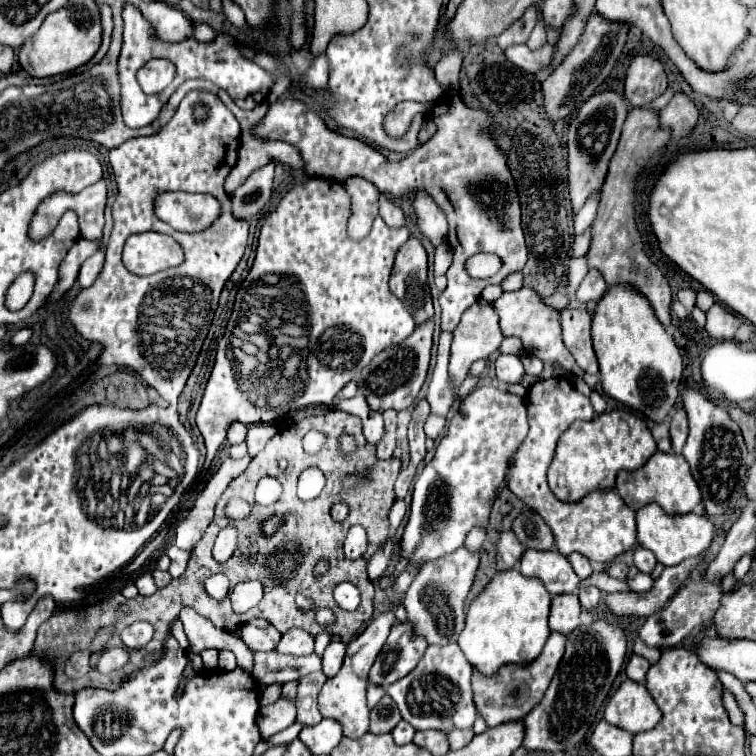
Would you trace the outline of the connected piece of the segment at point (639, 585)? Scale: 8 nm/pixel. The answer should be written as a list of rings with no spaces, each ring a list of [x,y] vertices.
[[[637,573],[635,577],[625,577],[625,583],[633,589],[633,591],[649,591],[653,585],[653,579],[649,575]]]

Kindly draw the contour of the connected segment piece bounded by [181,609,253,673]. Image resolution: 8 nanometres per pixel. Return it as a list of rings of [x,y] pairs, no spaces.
[[[181,609],[181,623],[185,627],[185,633],[191,643],[191,653],[201,653],[207,647],[213,649],[229,649],[237,657],[237,667],[243,671],[253,671],[253,653],[245,647],[245,643],[239,637],[233,637],[217,627],[213,627],[211,621],[195,613],[193,609]]]

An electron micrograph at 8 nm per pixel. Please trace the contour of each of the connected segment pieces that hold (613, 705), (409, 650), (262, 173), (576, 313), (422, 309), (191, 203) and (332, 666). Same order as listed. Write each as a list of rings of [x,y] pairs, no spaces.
[[[623,681],[605,705],[605,721],[627,729],[629,733],[643,733],[661,721],[663,713],[645,685]]]
[[[395,621],[387,637],[387,643],[383,645],[369,671],[369,681],[385,687],[405,677],[407,673],[411,673],[411,669],[417,667],[427,647],[429,643],[425,641],[425,637],[415,635],[413,625],[409,621]]]
[[[267,165],[265,169],[259,169],[253,173],[245,185],[241,185],[237,191],[231,193],[233,201],[233,215],[241,219],[255,217],[263,205],[271,197],[271,185],[273,185],[273,165]]]
[[[567,307],[559,311],[563,341],[567,349],[573,353],[579,367],[591,375],[599,373],[597,357],[591,343],[591,315],[585,309]]]
[[[409,237],[399,247],[389,287],[413,313],[417,325],[433,317],[433,301],[427,285],[427,253],[421,239]]]
[[[165,193],[165,197],[157,197],[155,213],[175,231],[199,233],[213,225],[221,209],[219,202],[205,193]]]
[[[341,641],[329,643],[325,655],[321,657],[321,659],[323,659],[323,673],[325,673],[327,677],[337,675],[337,671],[339,671],[341,665],[343,665],[343,657],[345,657],[345,645],[343,645]]]

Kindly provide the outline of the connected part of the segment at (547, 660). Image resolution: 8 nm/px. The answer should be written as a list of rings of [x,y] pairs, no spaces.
[[[551,633],[543,653],[529,663],[527,667],[515,667],[515,665],[507,665],[503,667],[499,673],[495,673],[493,677],[485,677],[481,673],[473,671],[473,693],[475,693],[475,705],[479,709],[479,715],[487,721],[489,727],[497,727],[509,721],[521,721],[529,709],[533,709],[545,695],[557,667],[559,661],[565,653],[565,641],[567,637],[561,633]]]

